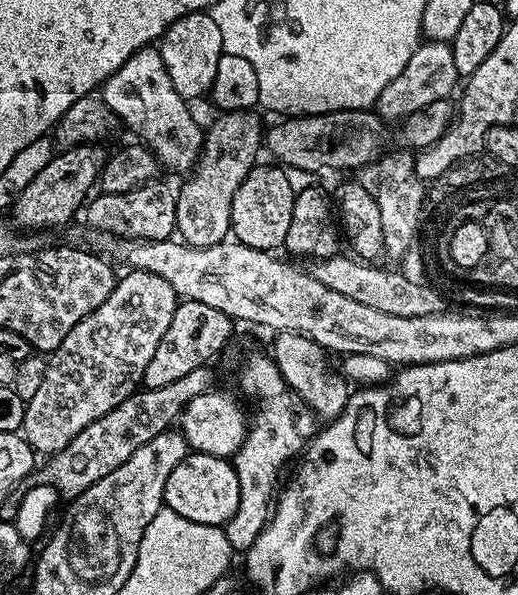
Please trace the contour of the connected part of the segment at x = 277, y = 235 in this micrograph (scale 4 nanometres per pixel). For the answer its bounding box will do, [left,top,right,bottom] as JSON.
[229,162,295,252]

